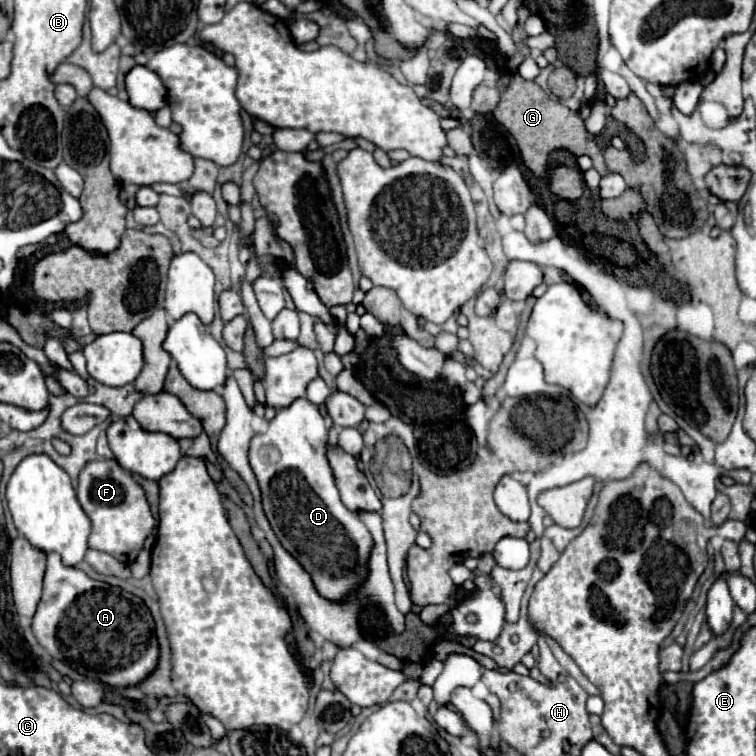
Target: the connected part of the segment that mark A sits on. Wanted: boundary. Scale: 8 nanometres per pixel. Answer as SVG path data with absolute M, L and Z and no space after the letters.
M47 554L47 570L43 578L43 598L33 618L33 634L39 644L55 658L69 664L79 674L87 678L107 682L117 688L135 686L145 680L147 674L155 670L159 650L157 650L157 636L153 632L153 618L141 598L117 588L109 586L99 580L91 580L85 572L77 568L63 566L59 554Z

